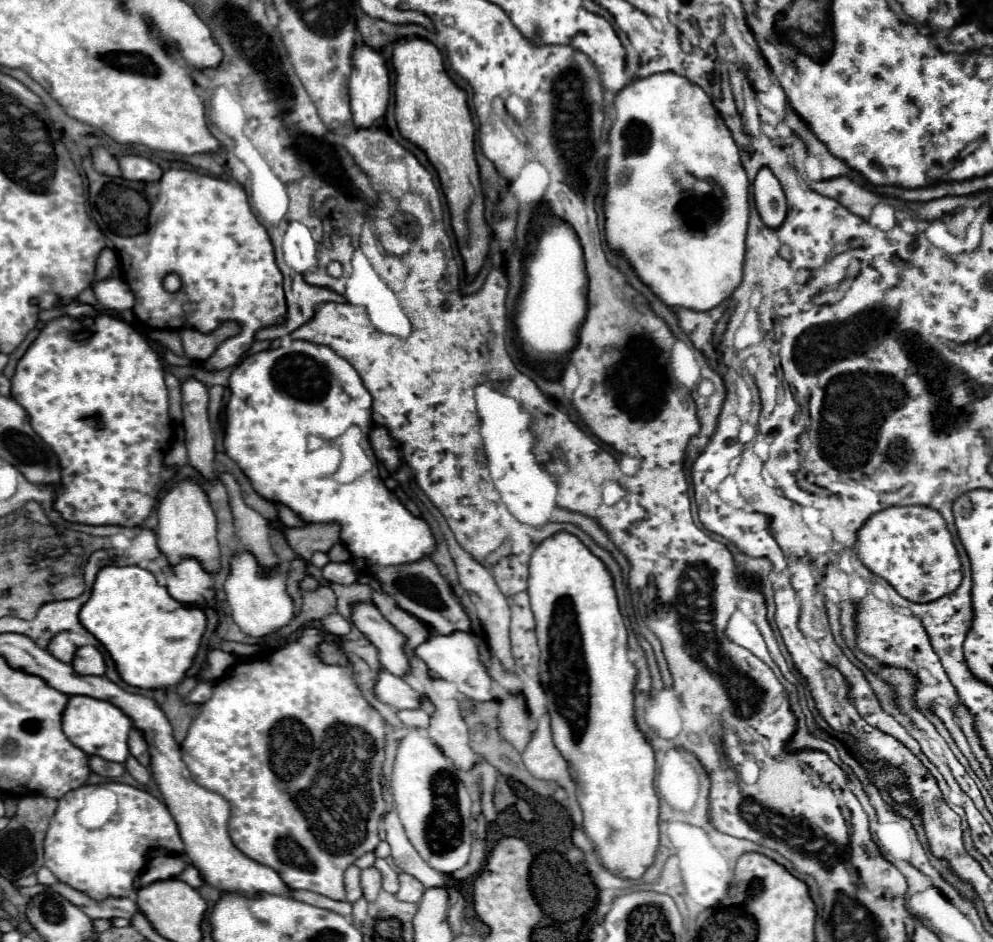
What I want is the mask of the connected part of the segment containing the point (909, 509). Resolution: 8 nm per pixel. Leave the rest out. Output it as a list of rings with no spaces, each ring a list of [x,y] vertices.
[[[891,506],[873,514],[857,532],[857,552],[873,574],[885,578],[911,602],[933,602],[955,592],[963,580],[961,560],[945,520],[929,506]]]

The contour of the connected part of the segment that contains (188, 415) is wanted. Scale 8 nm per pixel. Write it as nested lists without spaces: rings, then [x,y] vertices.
[[[187,378],[181,382],[183,392],[183,426],[187,432],[185,446],[189,452],[189,462],[205,478],[215,478],[215,448],[213,432],[207,416],[207,386],[197,378]]]

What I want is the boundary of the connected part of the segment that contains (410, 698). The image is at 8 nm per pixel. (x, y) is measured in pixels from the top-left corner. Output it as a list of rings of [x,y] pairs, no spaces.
[[[381,670],[381,674],[377,676],[375,694],[381,702],[391,704],[397,710],[417,710],[423,696],[423,692],[411,688],[403,678],[397,678],[387,670]]]

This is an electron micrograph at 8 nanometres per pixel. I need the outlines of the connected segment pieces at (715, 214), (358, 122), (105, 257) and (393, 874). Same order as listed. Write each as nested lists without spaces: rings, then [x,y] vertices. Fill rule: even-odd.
[[[665,72],[665,74],[653,74],[647,78],[639,78],[635,82],[631,82],[629,86],[625,86],[617,98],[615,98],[615,112],[617,118],[613,122],[611,134],[609,134],[609,158],[607,158],[607,182],[609,182],[609,192],[605,196],[605,230],[607,230],[607,242],[611,248],[617,248],[625,254],[625,258],[633,264],[635,272],[639,274],[639,278],[667,304],[673,308],[691,308],[691,310],[711,310],[715,306],[719,306],[725,298],[729,298],[733,294],[733,290],[741,284],[743,278],[743,262],[745,262],[745,234],[747,234],[747,222],[749,222],[749,182],[747,182],[747,174],[741,166],[739,160],[739,150],[737,144],[731,138],[729,128],[723,124],[721,114],[717,112],[717,108],[713,106],[711,98],[703,92],[703,88],[699,88],[697,84],[689,82],[687,78],[673,74],[673,72]],[[683,164],[695,178],[707,180],[711,182],[711,190],[707,190],[703,196],[695,194],[695,192],[685,192],[679,188],[679,184],[675,182],[673,176],[673,166]]]
[[[359,44],[353,48],[351,54],[351,78],[349,78],[349,96],[351,96],[351,112],[353,112],[353,122],[357,128],[369,128],[377,124],[389,102],[389,70],[385,64],[385,58],[381,50],[375,50],[367,44]]]
[[[105,248],[105,250],[99,254],[99,258],[97,258],[97,276],[95,276],[95,282],[111,276],[111,272],[113,272],[115,266],[117,266],[117,256],[115,256],[115,252],[113,252],[111,248]]]
[[[377,858],[375,866],[377,866],[377,868],[381,870],[381,874],[383,874],[383,890],[395,894],[395,892],[399,890],[399,874],[397,874],[397,870],[391,868],[391,866],[387,864],[387,860],[383,860],[383,858]]]

